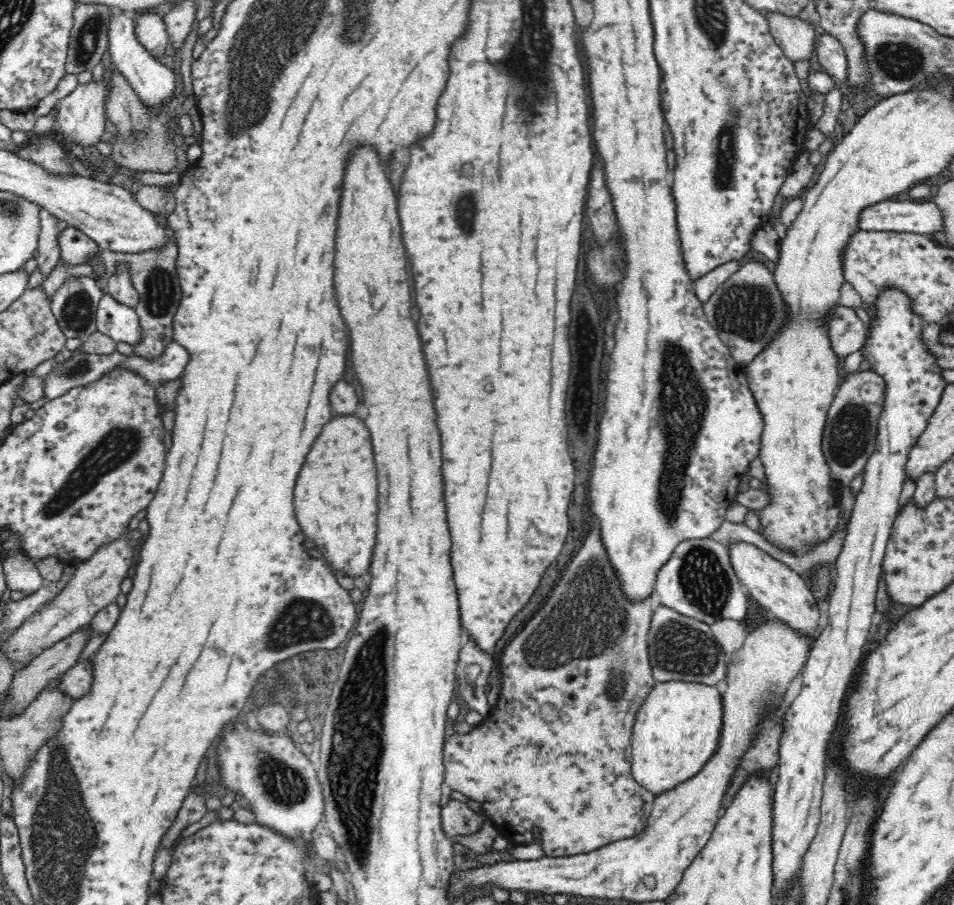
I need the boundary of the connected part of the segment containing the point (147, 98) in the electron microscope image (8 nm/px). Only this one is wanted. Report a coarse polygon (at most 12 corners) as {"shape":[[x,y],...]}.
{"shape":[[112,12],[106,35],[115,68],[147,106],[178,86],[136,39],[132,15]]}

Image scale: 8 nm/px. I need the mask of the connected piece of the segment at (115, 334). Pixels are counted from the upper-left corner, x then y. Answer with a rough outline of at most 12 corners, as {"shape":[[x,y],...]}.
{"shape":[[107,293],[97,309],[97,331],[116,342],[136,344],[134,309]]}

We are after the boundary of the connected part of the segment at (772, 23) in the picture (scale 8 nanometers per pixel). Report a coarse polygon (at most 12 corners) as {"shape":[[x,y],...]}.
{"shape":[[765,14],[776,44],[794,64],[809,61],[816,21]]}

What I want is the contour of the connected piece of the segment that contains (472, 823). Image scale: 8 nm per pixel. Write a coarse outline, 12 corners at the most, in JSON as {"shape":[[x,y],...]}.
{"shape":[[451,799],[441,808],[443,832],[450,838],[480,831],[488,816]]}

